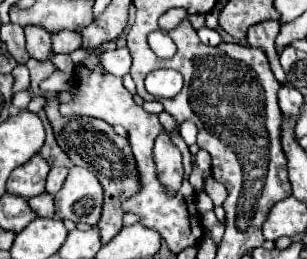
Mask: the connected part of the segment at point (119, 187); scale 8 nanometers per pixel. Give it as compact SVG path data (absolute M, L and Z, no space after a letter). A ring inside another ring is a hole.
M29 59L27 61L27 67L31 69L31 93L35 97L45 97L45 113L47 113L47 119L53 127L53 133L55 133L55 139L59 143L59 147L69 155L69 159L79 165L79 167L85 167L89 169L91 173L95 173L99 179L101 179L101 185L103 185L103 191L105 191L105 203L103 203L103 213L101 213L101 219L97 223L99 227L99 235L101 235L101 243L109 243L123 227L123 215L125 211L121 209L121 203L133 195L139 193L141 189L141 183L139 183L139 173L137 173L137 165L135 165L135 159L133 159L133 153L129 149L129 143L127 139L119 137L113 127L105 121L99 121L99 119L93 119L93 117L75 117L75 115L61 115L59 113L59 103L57 103L57 93L47 93L47 91L41 91L39 89L39 81L43 79L43 73L49 73L49 71L55 71L55 67L47 61L35 61L35 59ZM37 67L43 67L43 71L37 71Z

